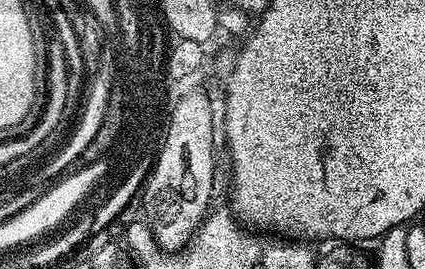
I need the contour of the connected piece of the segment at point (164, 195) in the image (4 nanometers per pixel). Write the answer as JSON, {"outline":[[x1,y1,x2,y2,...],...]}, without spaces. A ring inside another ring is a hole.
{"outline":[[201,94,190,96,177,107,170,127,168,143,159,143,152,160,152,170,144,182,139,195,139,203,145,210,144,222,153,230,155,241,166,253,176,253,192,239,202,220,211,209,213,199,213,104,212,98,202,98]]}

